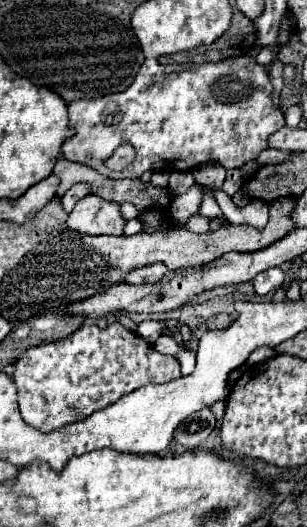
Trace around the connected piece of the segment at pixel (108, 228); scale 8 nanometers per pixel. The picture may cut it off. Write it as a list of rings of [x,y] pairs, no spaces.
[[[87,194],[85,198],[81,198],[67,218],[67,226],[71,230],[93,236],[121,236],[125,224],[127,222],[121,214],[121,206],[95,194]]]

